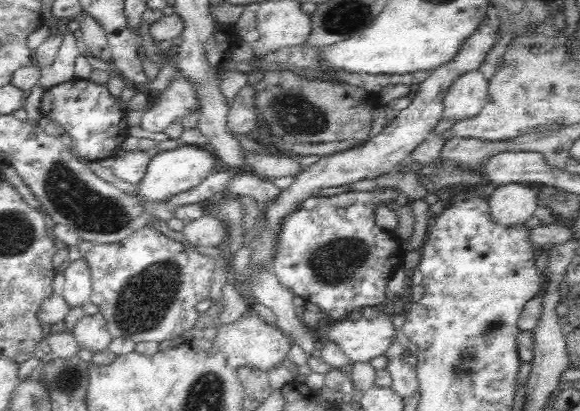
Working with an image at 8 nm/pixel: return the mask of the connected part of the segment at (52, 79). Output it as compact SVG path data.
M68 30L67 33L65 33L53 65L40 70L40 80L38 84L46 91L50 87L55 87L55 85L59 85L59 83L65 83L74 78L75 60L79 54L75 41L74 33Z

